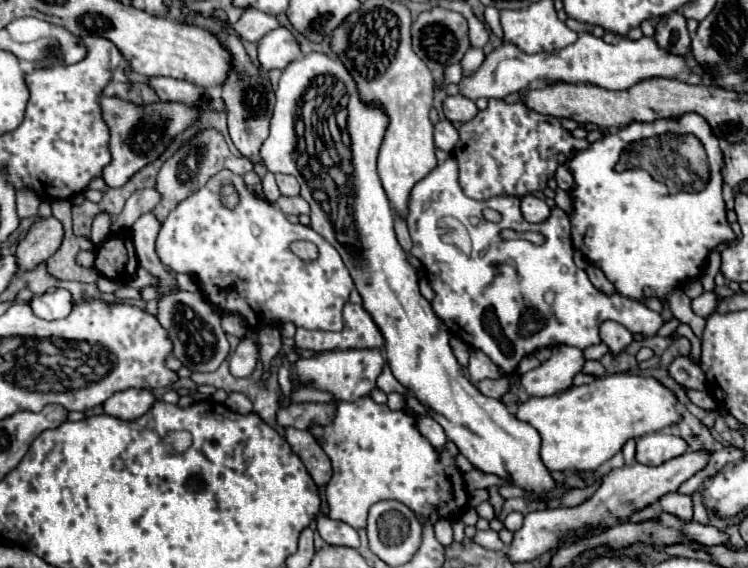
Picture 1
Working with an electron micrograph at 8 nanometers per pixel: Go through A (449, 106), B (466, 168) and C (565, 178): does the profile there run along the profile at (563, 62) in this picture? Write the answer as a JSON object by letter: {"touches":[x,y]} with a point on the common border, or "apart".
{"A":{"touches":[460,93]},"B":{"touches":[496,97]},"C":"apart"}

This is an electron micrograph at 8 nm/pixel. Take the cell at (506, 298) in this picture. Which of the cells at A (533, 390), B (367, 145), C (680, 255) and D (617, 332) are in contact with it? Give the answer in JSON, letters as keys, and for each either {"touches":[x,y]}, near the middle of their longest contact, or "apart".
{"A":{"touches":[569,345]},"B":{"touches":[436,314]},"C":{"touches":[627,296]},"D":{"touches":[617,323]}}

